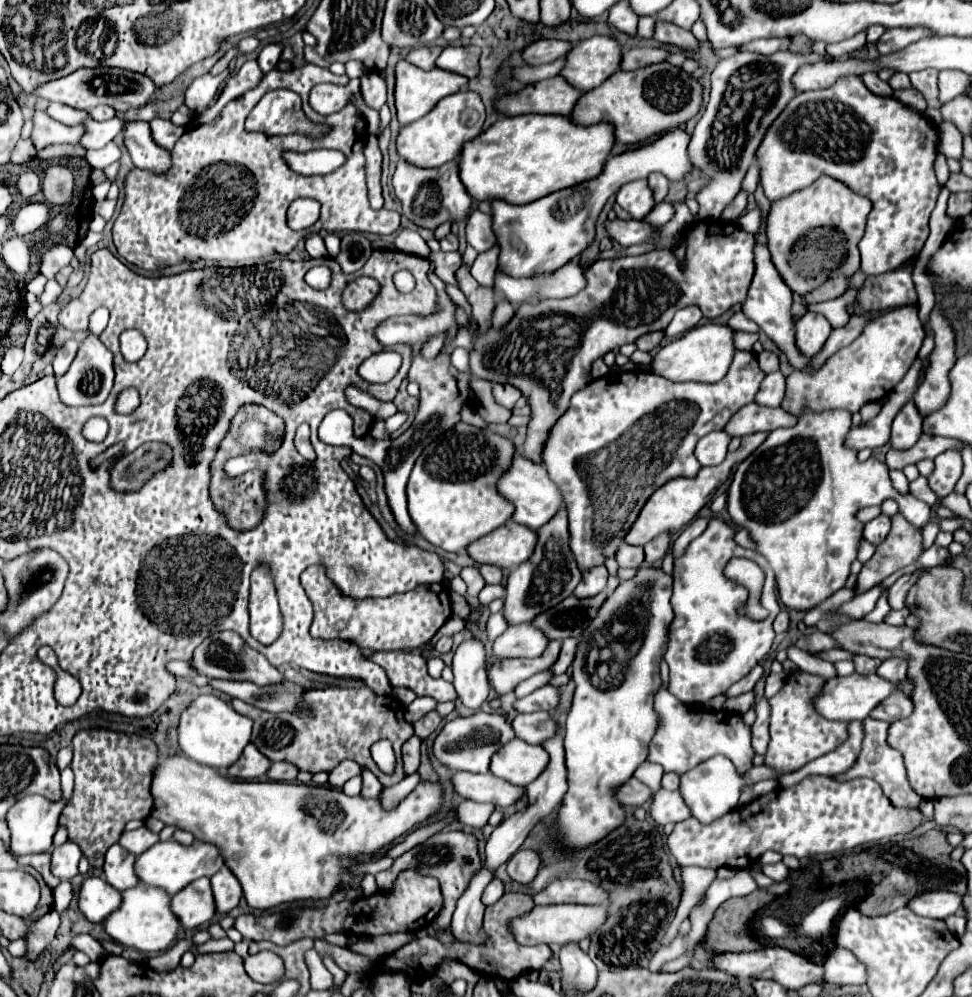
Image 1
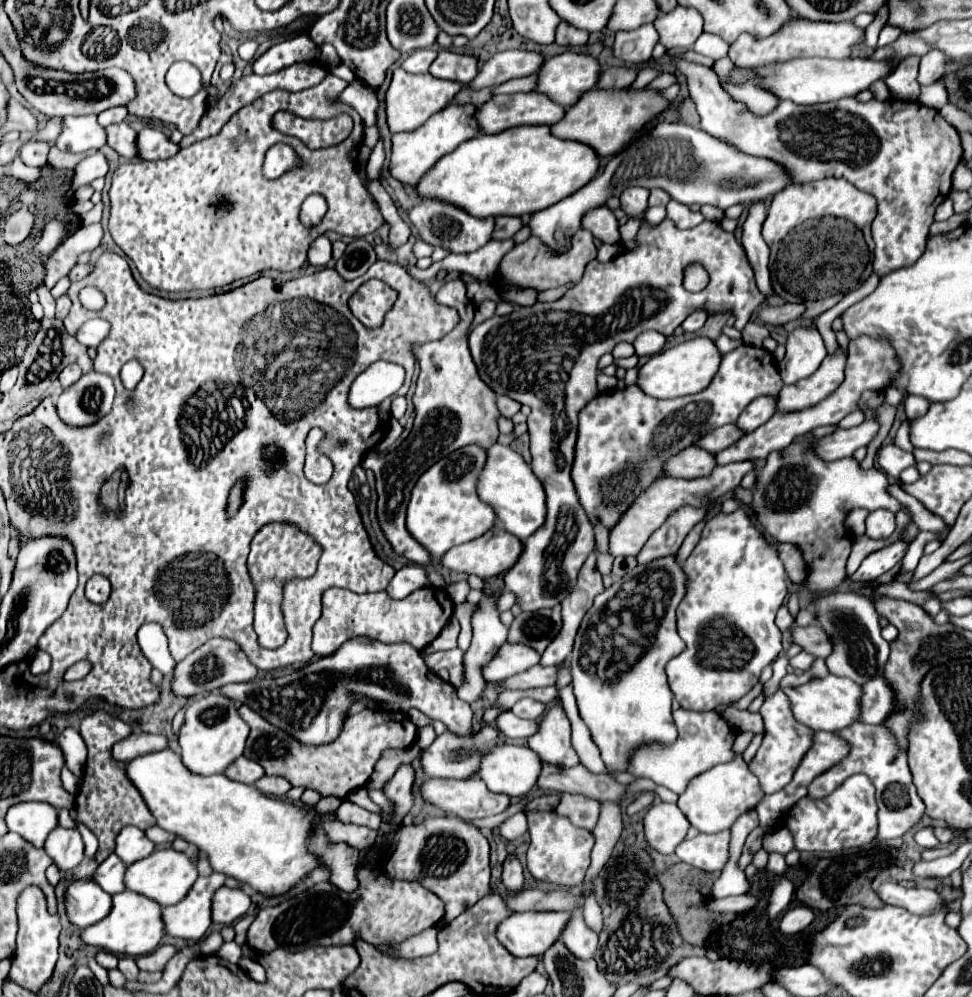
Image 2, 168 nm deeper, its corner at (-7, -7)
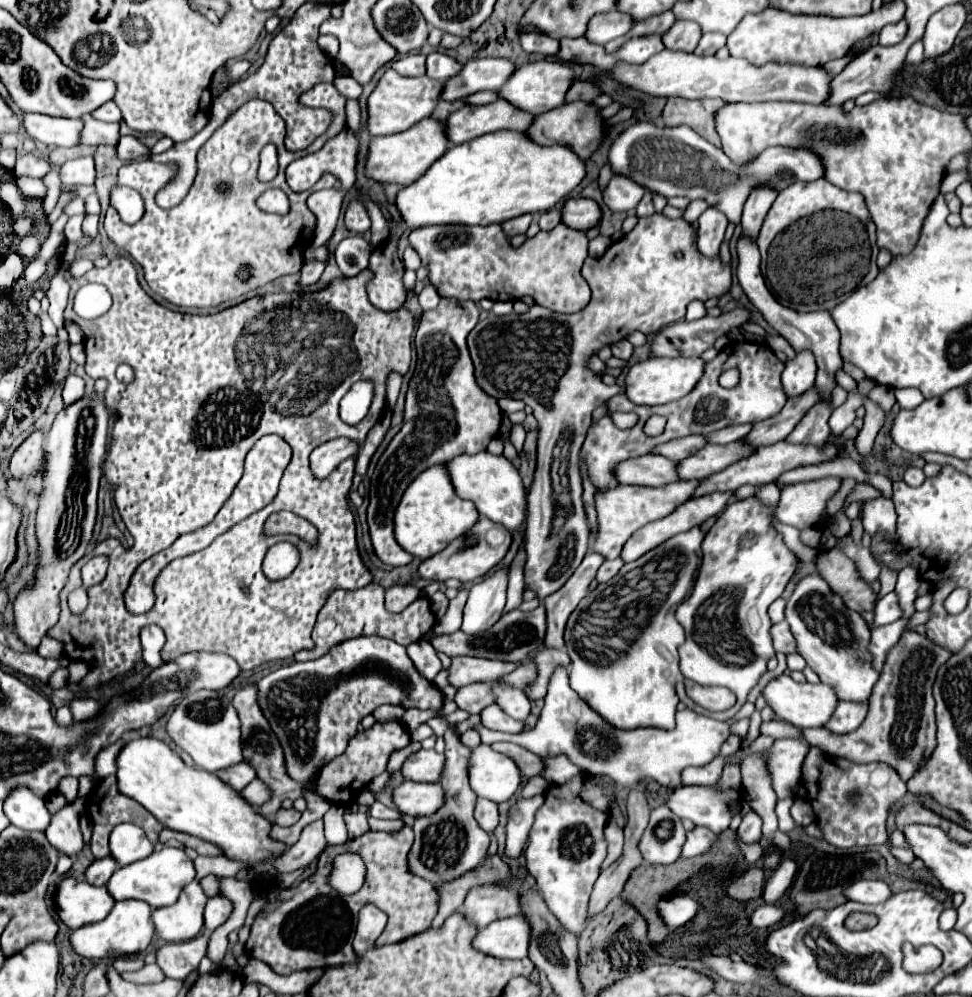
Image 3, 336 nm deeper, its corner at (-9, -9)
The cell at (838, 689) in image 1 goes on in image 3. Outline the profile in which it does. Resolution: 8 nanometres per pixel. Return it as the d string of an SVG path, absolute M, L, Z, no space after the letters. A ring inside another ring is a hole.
M779 675L771 679L761 693L767 701L767 705L787 723L795 727L823 727L829 721L829 715L833 713L833 707L837 705L837 695L833 695L833 689L825 683L811 685L811 683L797 683L789 675Z

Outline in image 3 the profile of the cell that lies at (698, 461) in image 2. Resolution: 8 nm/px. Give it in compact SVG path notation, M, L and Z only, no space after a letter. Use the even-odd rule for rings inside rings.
M653 453L635 457L635 459L625 459L621 461L615 469L613 475L617 483L621 485L643 485L643 487L661 487L677 479L675 471L677 463L669 463L665 457L657 457Z

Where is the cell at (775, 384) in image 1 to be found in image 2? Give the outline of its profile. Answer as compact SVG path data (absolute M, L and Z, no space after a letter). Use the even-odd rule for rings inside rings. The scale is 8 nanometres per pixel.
M777 395L757 397L757 399L751 401L751 405L747 405L747 409L741 413L737 425L739 425L741 429L747 429L747 433L749 433L749 431L757 429L759 425L767 423L767 421L775 415L775 411L777 411L777 401L779 401Z

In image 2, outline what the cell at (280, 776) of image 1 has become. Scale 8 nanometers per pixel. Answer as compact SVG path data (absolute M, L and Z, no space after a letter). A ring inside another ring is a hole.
M263 775L263 777L255 783L255 787L257 787L261 793L269 795L269 797L283 797L293 785L291 785L285 777L279 777L279 775Z

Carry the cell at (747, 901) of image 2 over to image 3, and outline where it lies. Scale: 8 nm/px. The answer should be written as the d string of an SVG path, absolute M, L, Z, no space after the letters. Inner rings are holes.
M665 897L657 903L657 913L669 929L677 929L691 921L699 911L699 903L691 897Z

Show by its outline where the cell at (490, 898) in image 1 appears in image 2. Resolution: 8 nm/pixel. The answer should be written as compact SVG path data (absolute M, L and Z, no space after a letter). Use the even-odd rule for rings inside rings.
M509 857L503 863L501 881L505 885L505 891L509 891L509 893L523 891L523 867L521 867L521 863L515 857Z

